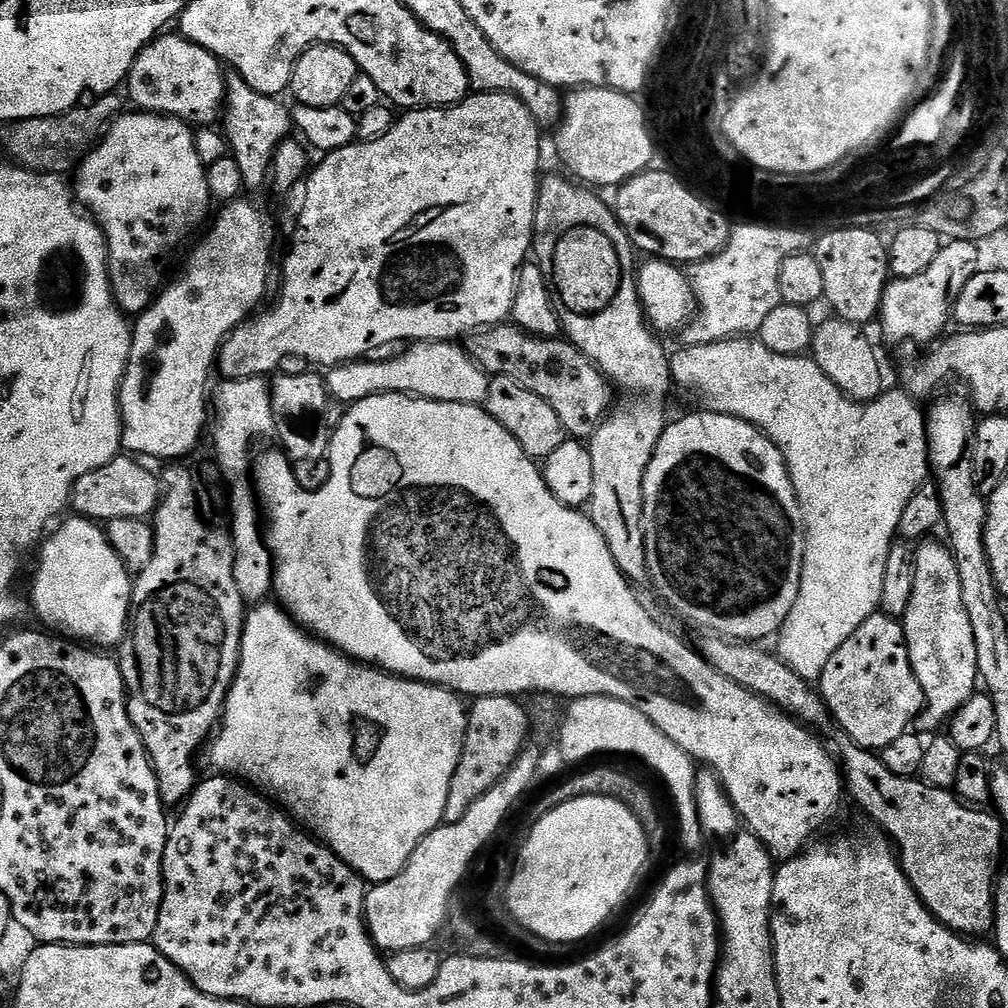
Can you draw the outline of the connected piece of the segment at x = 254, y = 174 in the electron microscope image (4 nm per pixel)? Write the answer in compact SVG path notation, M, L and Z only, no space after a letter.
M229 71L224 77L224 106L222 113L222 131L227 139L230 155L238 162L242 170L242 182L245 189L260 188L269 183L272 160L280 149L280 143L289 139L292 127L292 113L280 105L281 101L274 96L258 94L250 90L238 73Z

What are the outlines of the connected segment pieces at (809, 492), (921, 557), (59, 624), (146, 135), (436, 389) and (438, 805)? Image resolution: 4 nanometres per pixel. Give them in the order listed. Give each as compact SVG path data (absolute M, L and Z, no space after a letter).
M758 338L723 340L693 348L681 347L679 351L680 353L677 356L673 355L670 360L673 381L679 387L681 384L686 391L693 392L704 403L701 405L707 411L733 416L739 420L745 420L747 424L752 424L757 430L768 436L770 442L774 442L774 446L786 462L804 519L804 561L802 562L802 582L798 590L798 602L794 602L794 610L790 614L790 618L786 618L786 622L775 637L776 648L774 647L774 652L783 664L790 666L790 670L794 670L794 674L798 674L803 680L819 681L822 670L826 670L826 662L830 662L830 658L834 658L834 650L838 650L838 646L842 646L842 642L846 642L846 638L850 638L850 634L854 634L854 630L858 630L858 626L862 626L862 622L866 622L866 618L877 615L880 608L882 574L886 574L888 551L891 550L900 531L902 510L906 510L906 502L910 502L910 498L914 498L916 491L926 483L930 476L928 439L924 425L925 413L922 411L921 405L903 390L897 390L897 392L885 390L881 392L878 399L871 400L870 403L857 404L849 396L844 396L842 390L838 390L838 386L834 386L834 382L830 382L830 378L826 378L826 374L822 374L822 370L816 365L815 360L807 355L774 354L774 350L766 350L766 346L762 346L762 342Z
M924 542L915 549L916 573L914 574L914 594L910 606L902 617L904 637L908 643L910 666L924 691L926 707L922 713L922 724L928 732L943 729L949 719L978 692L978 649L974 647L974 630L970 627L970 617L962 603L962 578L958 578L958 566L952 557L952 549L940 544Z
M87 518L75 519L65 519L65 524L56 533L53 531L39 545L40 557L36 560L36 573L32 576L30 608L36 611L36 616L45 624L41 624L45 629L76 642L87 642L104 650L112 650L124 639L128 630L134 580L114 548L110 546L105 529Z
M128 110L109 124L96 147L75 169L75 199L104 232L104 239L108 241L108 281L112 284L112 299L129 317L139 316L152 305L166 284L164 263L168 255L208 216L208 173L194 150L195 137L195 131L176 116Z
M443 340L416 342L404 350L393 360L361 358L350 364L337 364L326 376L329 393L349 406L383 392L403 392L421 400L483 405L490 377L459 343Z
M265 602L255 605L245 615L240 667L236 669L236 678L228 692L218 731L211 737L207 752L209 751L208 760L216 767L213 769L217 773L239 778L261 793L267 794L293 821L303 825L315 839L327 844L339 860L350 865L369 885L374 885L386 882L399 874L406 866L410 854L414 854L418 842L422 842L426 834L440 827L446 810L446 798L450 794L450 782L458 770L458 762L464 749L467 729L466 704L457 693L438 684L423 684L421 680L394 676L382 668L362 664L351 656L345 656L301 628L279 603Z

